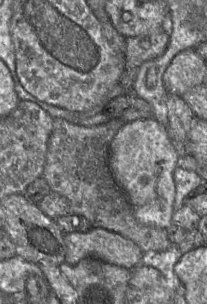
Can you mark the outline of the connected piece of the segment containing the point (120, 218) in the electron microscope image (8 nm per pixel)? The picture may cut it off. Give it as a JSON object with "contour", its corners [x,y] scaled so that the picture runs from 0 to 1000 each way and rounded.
{"contour":[[[261,388],[203,582],[246,628],[329,658],[343,701],[411,714],[449,750],[488,747],[560,763],[643,793],[691,832],[802,826],[831,806],[807,757],[686,740],[657,724],[609,638],[560,602],[527,553],[531,474],[604,405],[585,388],[551,388],[502,408],[406,418]]]}

